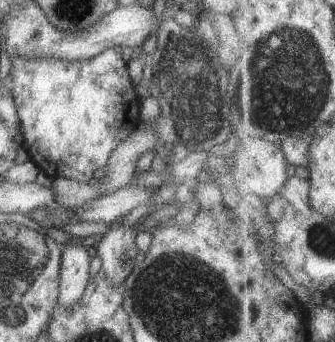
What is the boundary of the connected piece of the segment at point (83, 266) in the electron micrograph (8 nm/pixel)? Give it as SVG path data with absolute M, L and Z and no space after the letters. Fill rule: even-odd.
M61 245L61 263L59 267L58 297L59 307L73 307L89 282L89 257L83 245Z

